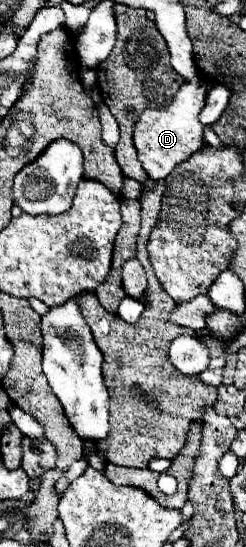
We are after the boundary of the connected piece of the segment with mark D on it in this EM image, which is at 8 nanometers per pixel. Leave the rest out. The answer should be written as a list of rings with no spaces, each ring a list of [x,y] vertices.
[[[196,76],[183,83],[167,108],[141,112],[135,124],[133,140],[136,150],[139,150],[139,160],[143,169],[152,180],[165,180],[179,162],[187,160],[193,152],[201,148],[205,126],[199,122],[199,114],[205,105],[206,95],[207,83]]]

